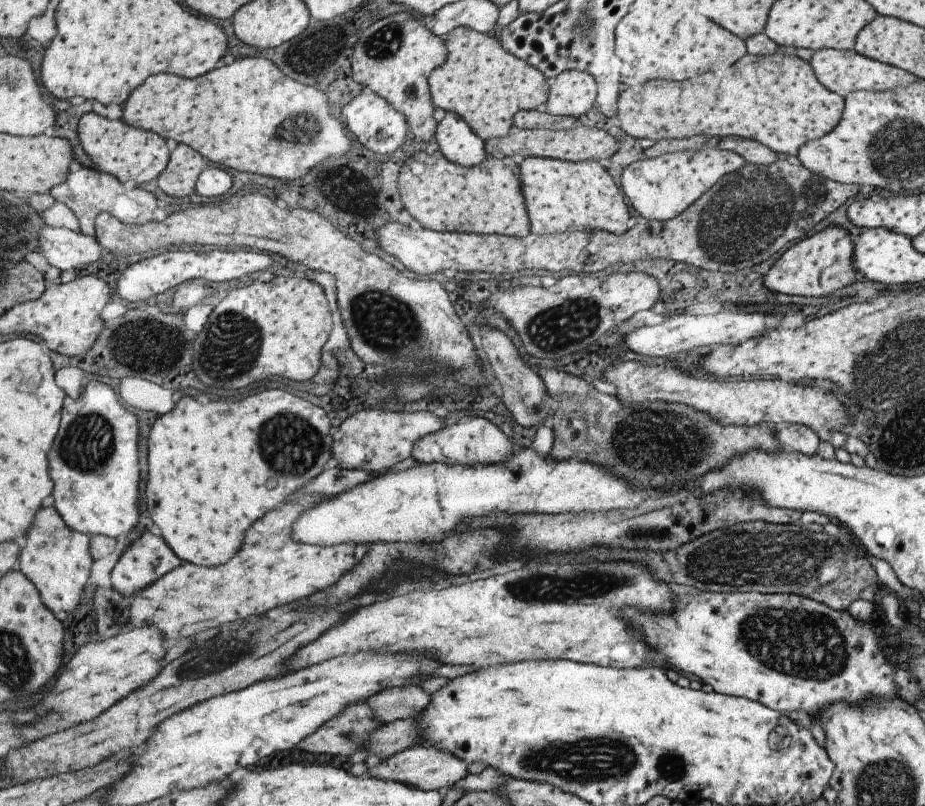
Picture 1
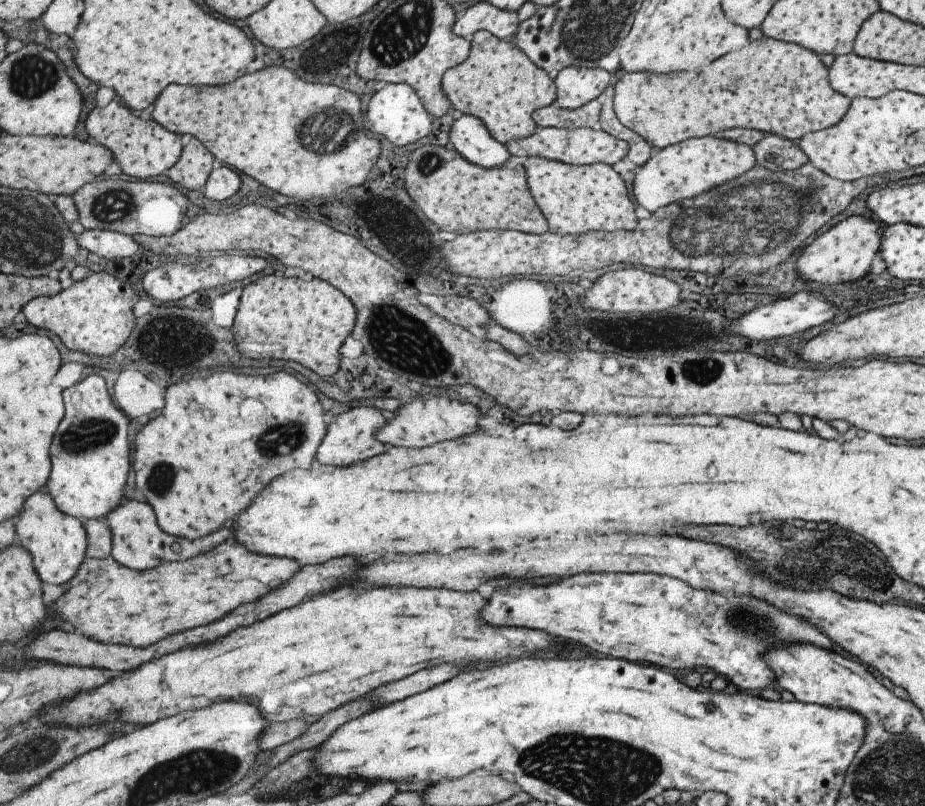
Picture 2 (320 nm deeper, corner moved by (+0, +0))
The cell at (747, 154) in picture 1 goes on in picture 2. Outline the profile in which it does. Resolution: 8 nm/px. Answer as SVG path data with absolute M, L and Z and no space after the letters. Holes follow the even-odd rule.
M765 134L751 148L756 164L770 171L792 171L808 161L798 146L777 135Z

